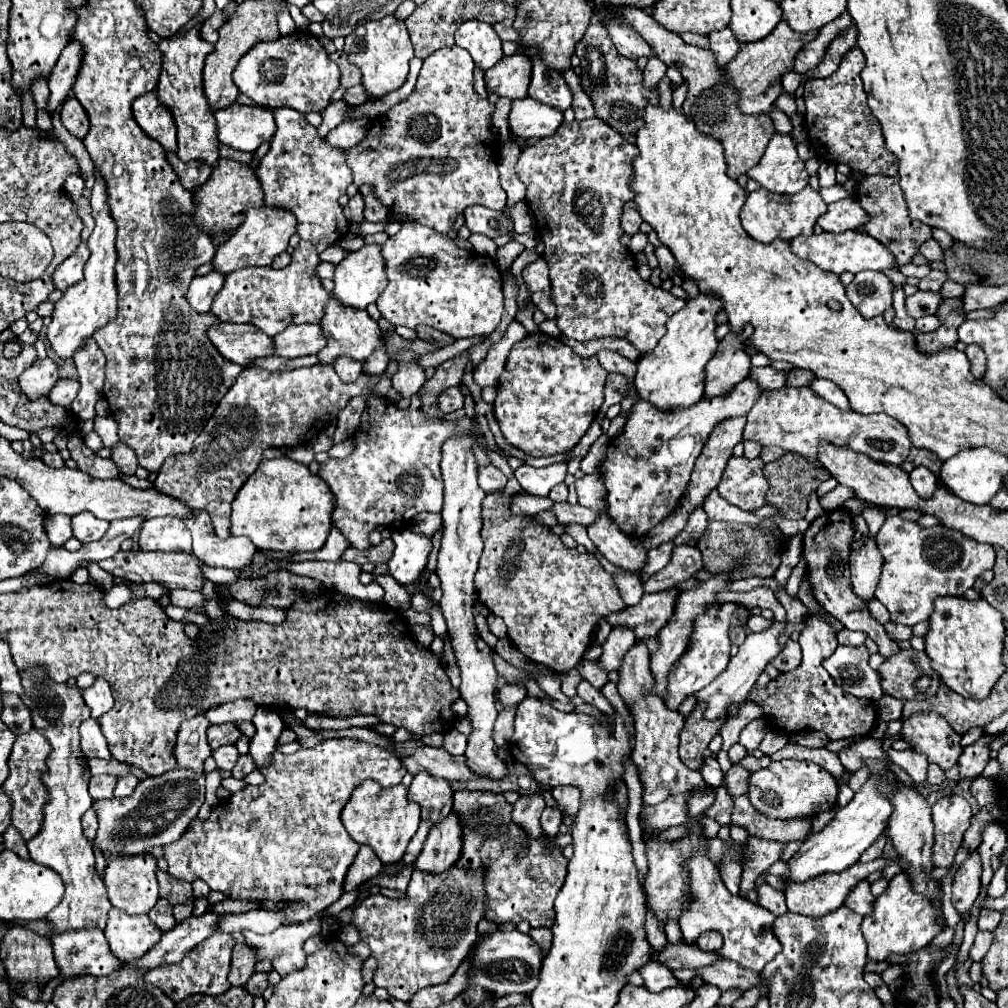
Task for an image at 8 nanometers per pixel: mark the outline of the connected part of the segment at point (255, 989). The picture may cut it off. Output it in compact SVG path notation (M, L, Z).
M255 973L251 975L251 979L247 981L247 991L251 991L251 995L263 995L263 991L269 987L269 973Z

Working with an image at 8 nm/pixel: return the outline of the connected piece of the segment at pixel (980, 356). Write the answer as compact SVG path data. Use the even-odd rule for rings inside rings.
M967 345L965 355L971 361L971 373L981 379L985 375L985 371L987 371L987 357L985 357L983 347L979 347L979 345Z

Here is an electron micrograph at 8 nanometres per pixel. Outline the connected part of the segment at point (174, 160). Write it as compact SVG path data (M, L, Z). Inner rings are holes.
M175 153L167 155L167 161L173 165L173 169L175 169L177 175L179 175L181 185L183 185L187 191L193 191L195 187L203 185L213 170L213 167L201 163L201 161L183 163L183 161L179 161L179 157L177 157Z

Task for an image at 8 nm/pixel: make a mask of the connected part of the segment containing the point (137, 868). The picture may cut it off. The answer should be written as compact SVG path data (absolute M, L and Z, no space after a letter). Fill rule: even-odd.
M143 853L143 855L109 855L105 873L103 873L103 881L105 881L111 905L129 915L149 913L149 909L159 899L159 887L157 887L155 873L157 873L157 863L147 853Z

